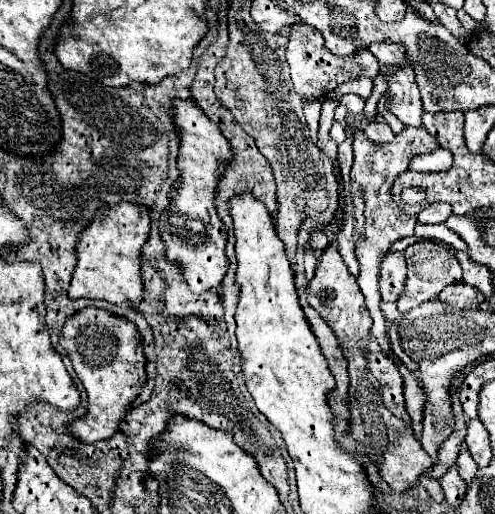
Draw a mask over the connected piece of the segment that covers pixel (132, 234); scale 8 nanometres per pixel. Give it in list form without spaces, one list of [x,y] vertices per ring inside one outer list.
[[[130,202],[104,206],[98,210],[94,222],[80,234],[78,242],[78,264],[70,282],[70,298],[96,298],[110,304],[138,304],[144,300],[144,282],[140,274],[142,246],[150,236],[150,212],[144,206]]]

